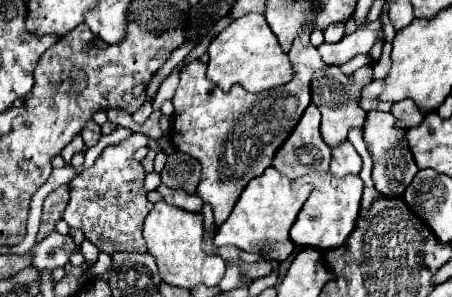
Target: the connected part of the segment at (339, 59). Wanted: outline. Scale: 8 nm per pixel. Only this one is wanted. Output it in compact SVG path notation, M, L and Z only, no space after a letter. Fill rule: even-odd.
M379 21L359 27L355 33L345 35L341 41L337 41L333 45L321 43L317 47L317 51L321 53L321 57L327 65L343 65L359 53L369 53L369 49L373 47L377 37L383 37L383 29L381 29Z

